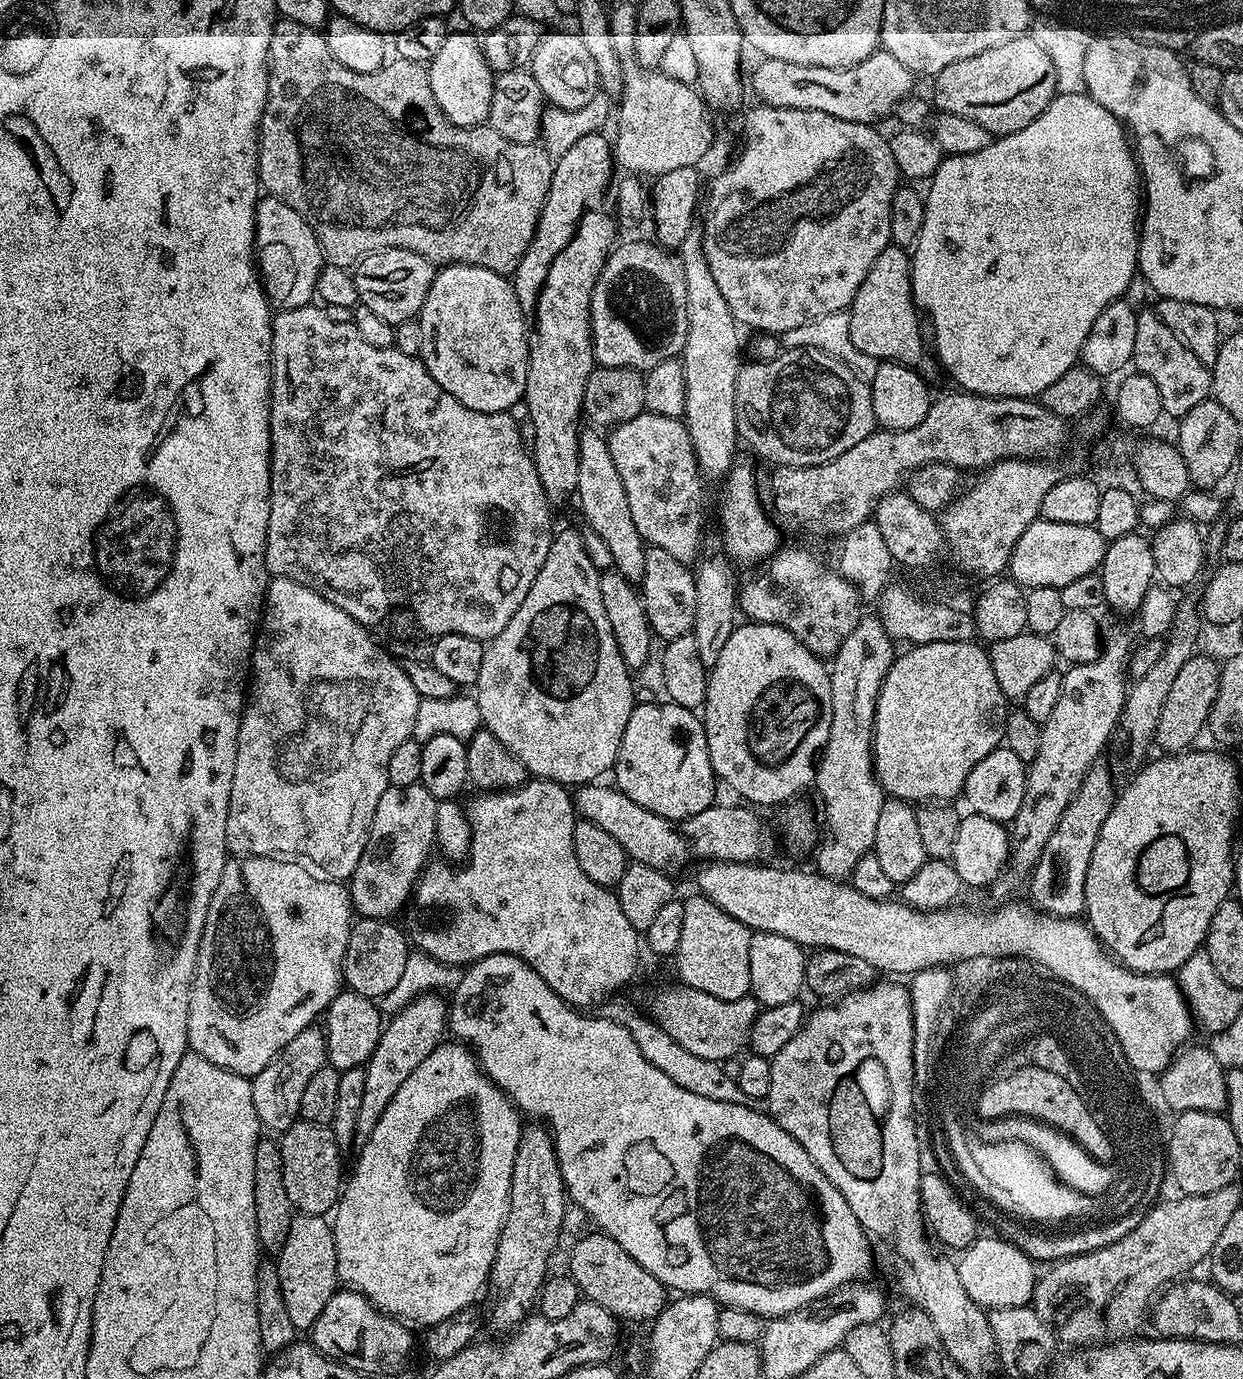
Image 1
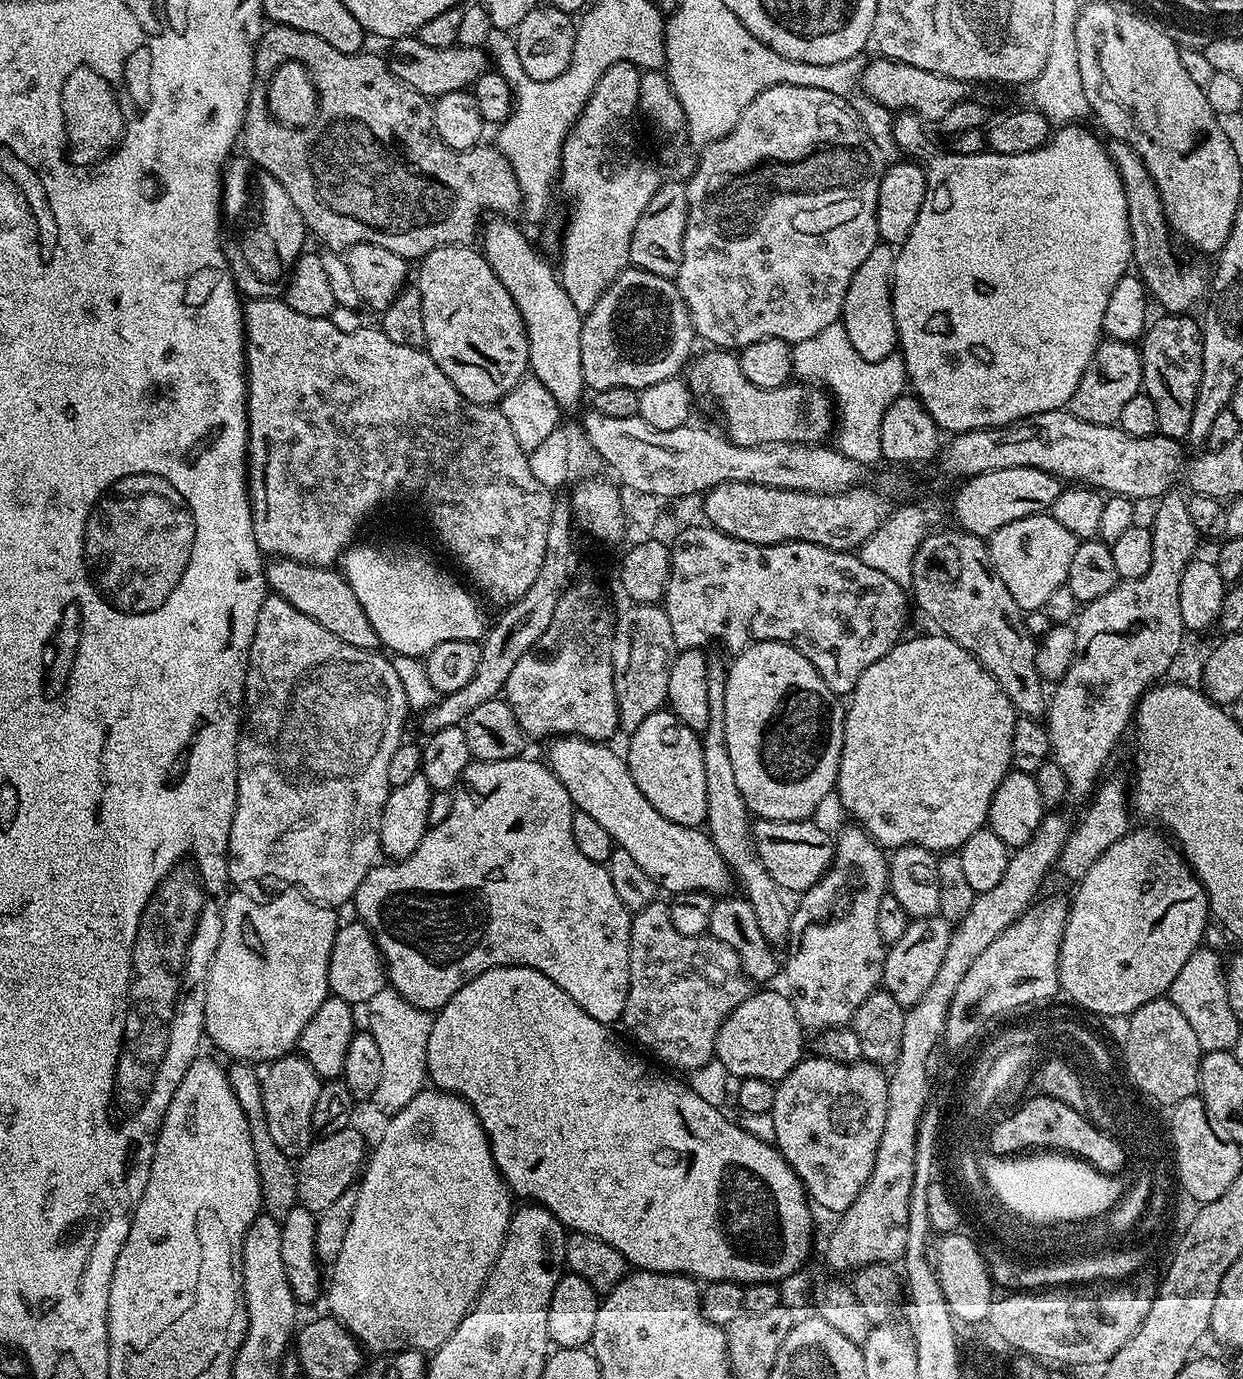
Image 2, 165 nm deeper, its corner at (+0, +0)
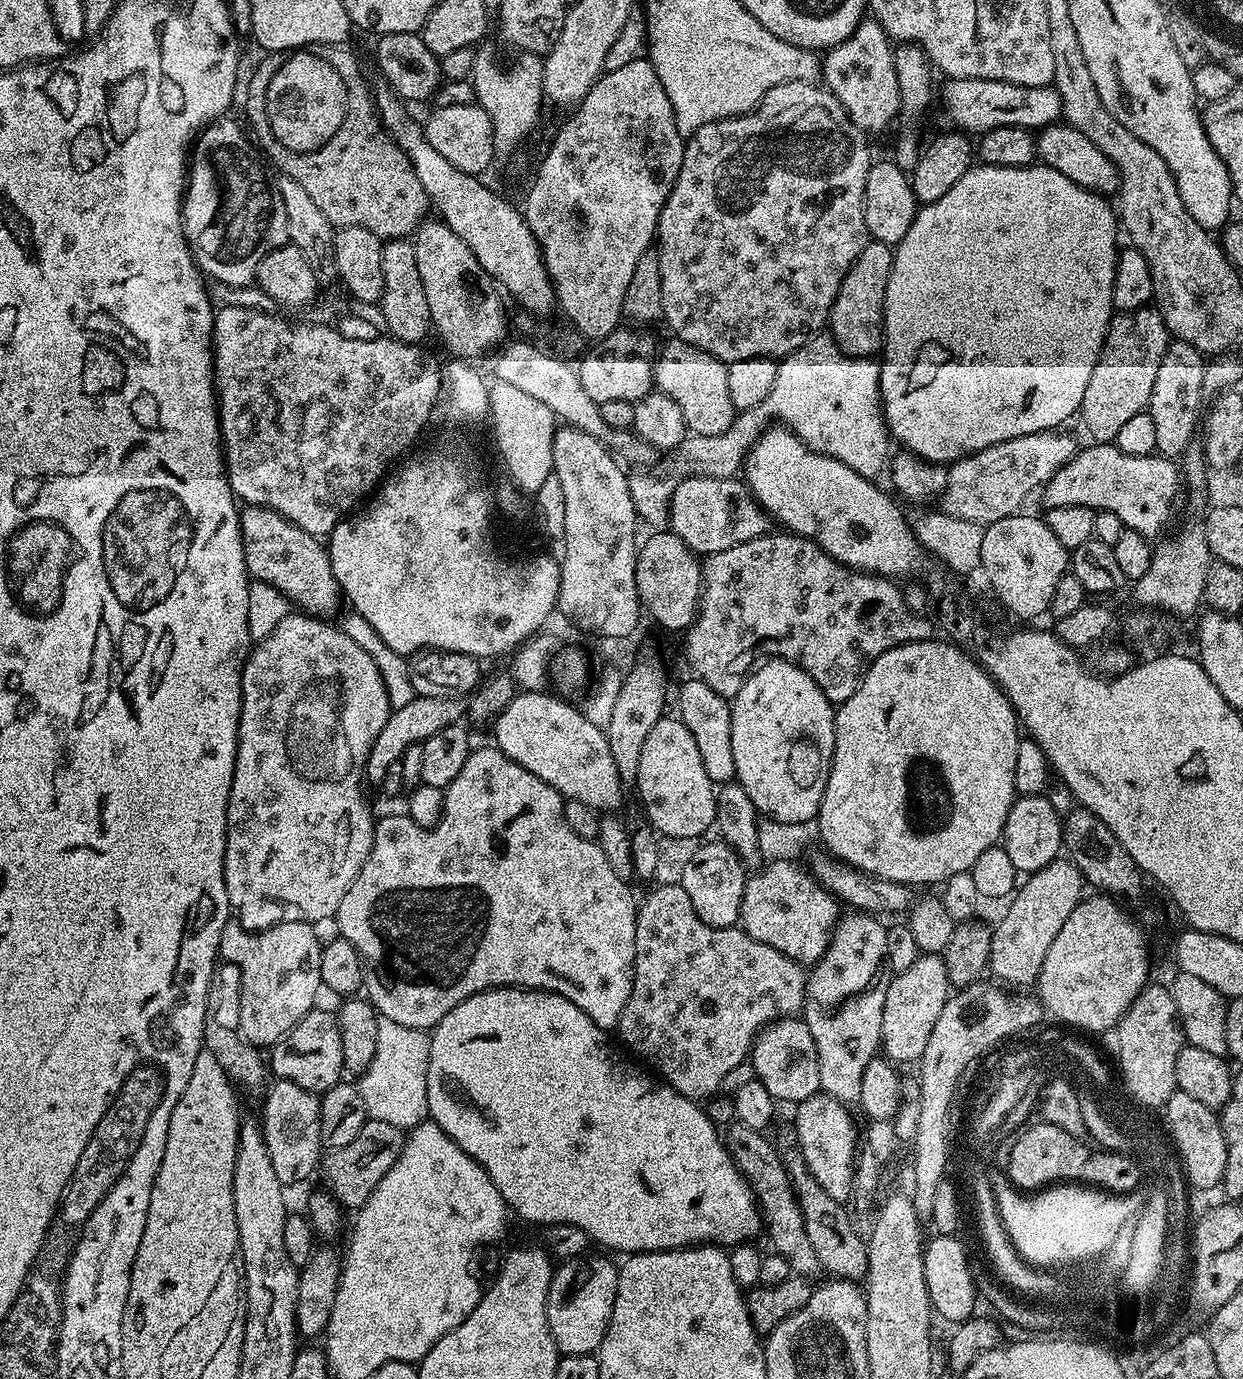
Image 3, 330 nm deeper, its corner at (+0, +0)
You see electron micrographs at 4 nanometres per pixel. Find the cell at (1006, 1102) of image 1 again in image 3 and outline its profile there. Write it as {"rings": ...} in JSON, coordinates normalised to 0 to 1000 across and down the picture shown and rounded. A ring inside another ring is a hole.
{"rings":[[[846,814],[830,815],[814,830],[811,835],[811,856],[821,863],[836,863],[854,857],[868,857],[890,864],[912,864],[918,861],[916,847],[911,847],[901,838],[888,838],[877,834],[876,827],[869,827]]]}

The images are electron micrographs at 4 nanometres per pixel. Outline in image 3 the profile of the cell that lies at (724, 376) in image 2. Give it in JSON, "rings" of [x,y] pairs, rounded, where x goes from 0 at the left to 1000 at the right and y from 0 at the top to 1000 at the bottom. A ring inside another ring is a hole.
{"rings":[[[538,246],[538,249],[530,253],[526,261],[526,278],[532,284],[545,292],[549,303],[553,307],[554,314],[562,316],[580,316],[586,313],[594,301],[587,289],[585,276],[586,265],[572,258],[570,255],[559,252],[549,247]]]}

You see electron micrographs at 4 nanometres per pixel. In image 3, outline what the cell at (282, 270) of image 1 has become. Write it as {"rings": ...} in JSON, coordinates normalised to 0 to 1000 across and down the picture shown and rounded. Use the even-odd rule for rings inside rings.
{"rings":[[[178,86],[173,88],[172,91],[165,93],[158,98],[154,108],[148,140],[148,174],[165,201],[171,200],[171,204],[195,209],[205,204],[211,187],[214,187],[217,181],[233,176],[233,173],[230,150],[223,134],[219,131],[216,131],[213,117],[203,111],[204,102],[199,98],[196,99],[190,94],[189,88],[183,86]]]}

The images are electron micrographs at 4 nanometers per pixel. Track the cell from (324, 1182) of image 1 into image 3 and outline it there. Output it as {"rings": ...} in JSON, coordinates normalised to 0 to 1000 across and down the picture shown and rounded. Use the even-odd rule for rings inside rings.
{"rings":[[[297,811],[291,817],[291,819],[288,819],[288,822],[280,830],[268,832],[260,839],[260,861],[266,864],[270,870],[278,877],[290,877],[298,869],[298,866],[301,866],[311,848],[317,846],[320,837],[325,832],[325,825],[326,822],[321,818],[314,817],[314,814],[304,814]]]}

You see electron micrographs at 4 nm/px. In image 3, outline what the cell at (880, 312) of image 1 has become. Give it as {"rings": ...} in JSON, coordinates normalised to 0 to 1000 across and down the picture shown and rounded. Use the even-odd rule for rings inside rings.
{"rings":[[[699,173],[698,178],[690,184],[684,193],[677,207],[671,216],[671,222],[666,228],[665,240],[669,247],[681,258],[702,260],[711,251],[711,217],[716,204],[718,181],[715,178]]]}

